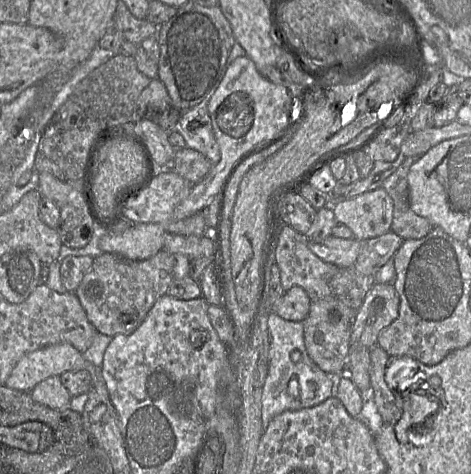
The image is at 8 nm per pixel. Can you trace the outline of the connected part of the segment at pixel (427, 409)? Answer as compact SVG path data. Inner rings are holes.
M404 390L402 397L402 414L400 424L409 433L412 423L422 422L430 416L430 413L437 407L435 397L427 392L411 392Z

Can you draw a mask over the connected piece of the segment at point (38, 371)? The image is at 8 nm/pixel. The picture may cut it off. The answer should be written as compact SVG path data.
M67 342L49 345L24 355L13 368L5 385L18 391L31 391L38 383L49 377L60 376L65 372L78 370L88 371L91 376L91 386L101 396L109 396L100 367L86 360L83 353Z

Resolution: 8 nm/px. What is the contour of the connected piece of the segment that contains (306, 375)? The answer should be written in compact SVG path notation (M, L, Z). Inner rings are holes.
M272 311L268 314L267 327L270 334L270 348L268 373L261 399L263 432L277 415L285 411L313 407L332 397L332 375L321 370L308 355L304 341L303 323L285 320ZM295 376L299 381L299 398L292 397L288 392L288 383Z

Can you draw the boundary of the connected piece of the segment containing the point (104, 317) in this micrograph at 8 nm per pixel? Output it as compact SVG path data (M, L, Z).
M162 249L146 260L130 260L103 253L93 259L91 269L74 293L98 332L112 338L117 334L131 334L143 322L154 303L167 293L174 278L174 265L175 256Z

